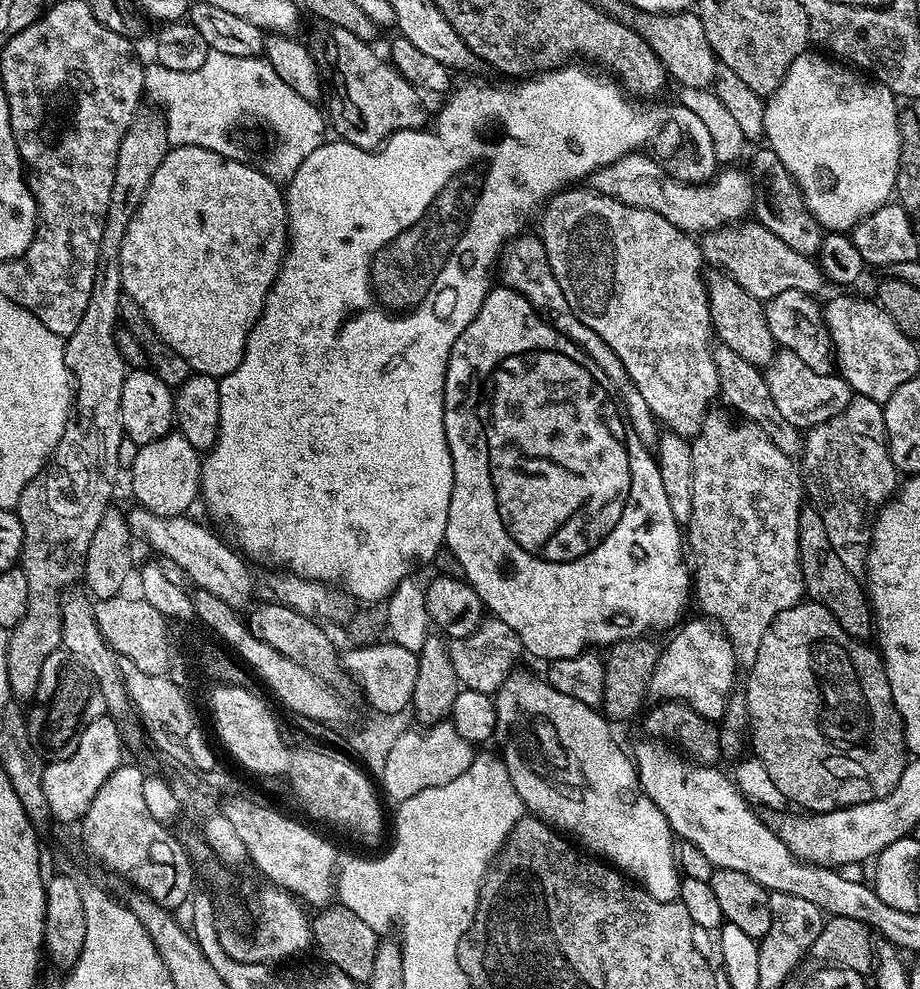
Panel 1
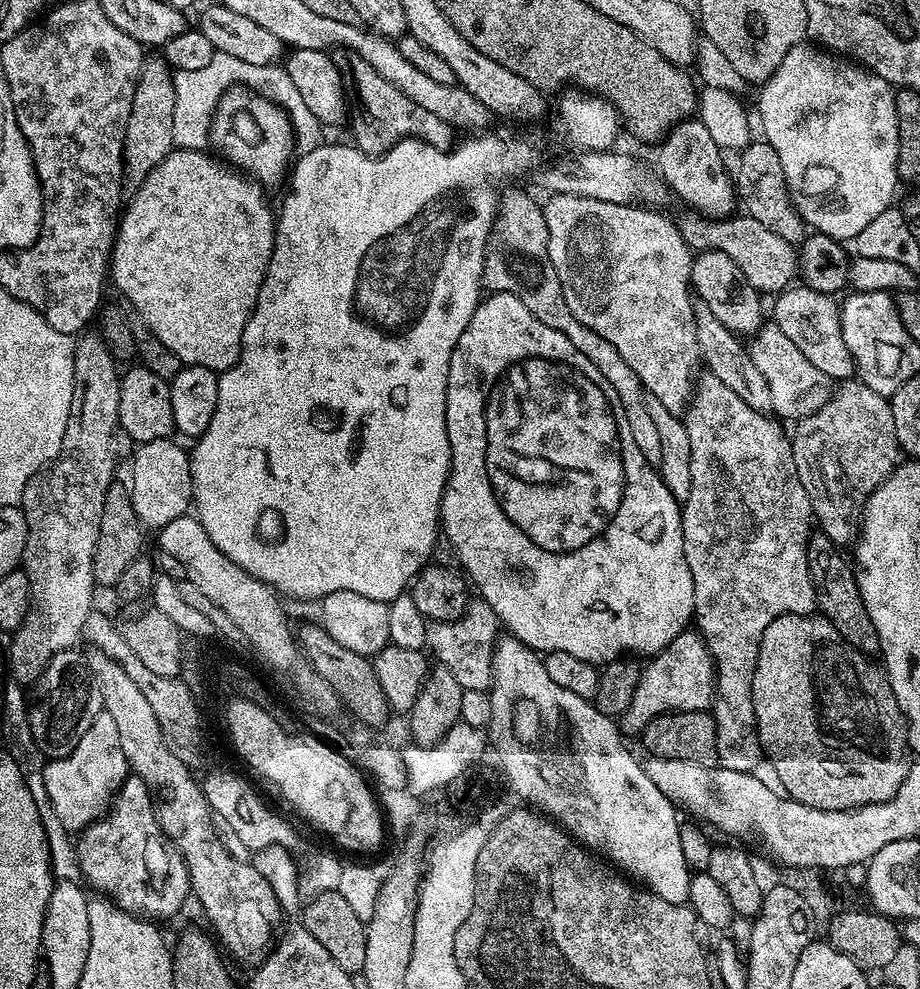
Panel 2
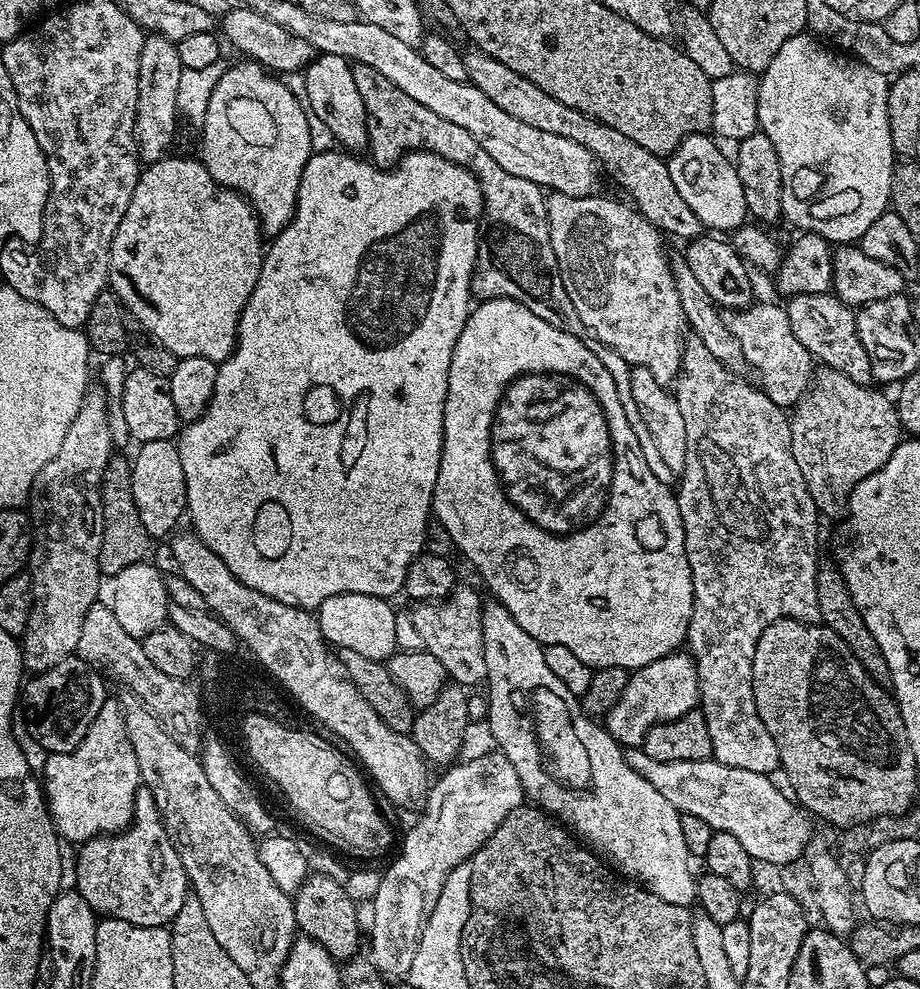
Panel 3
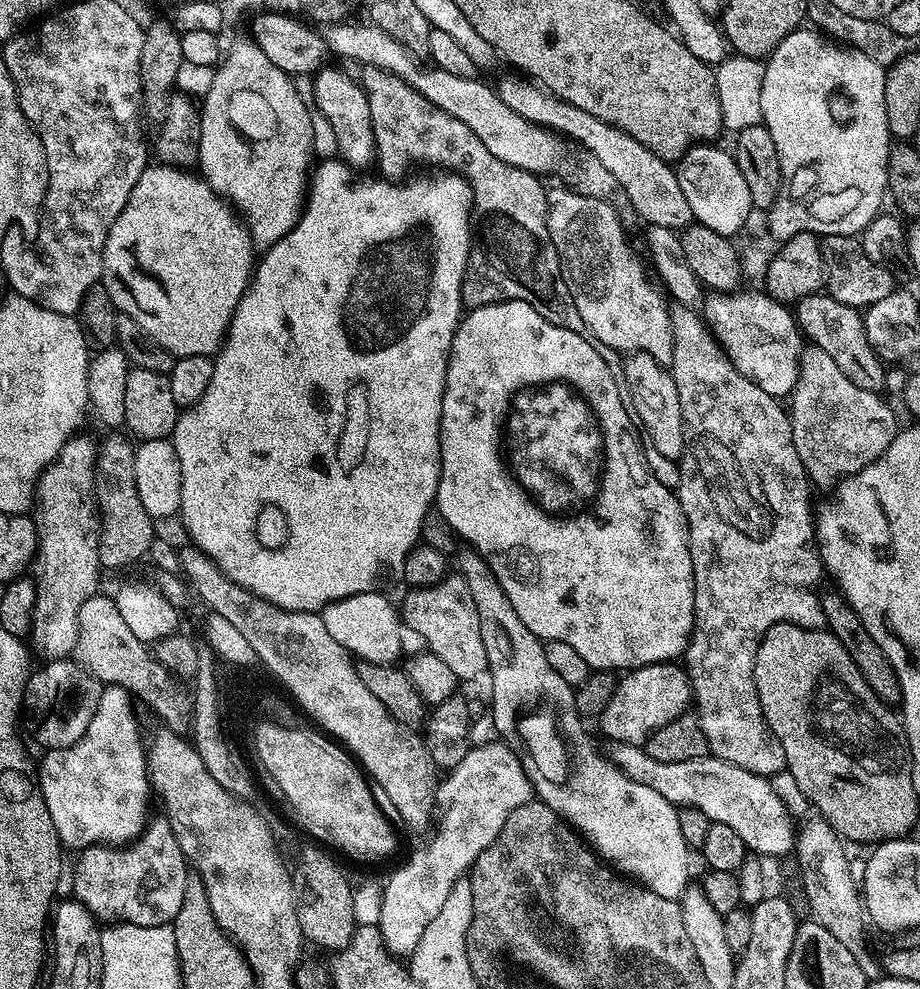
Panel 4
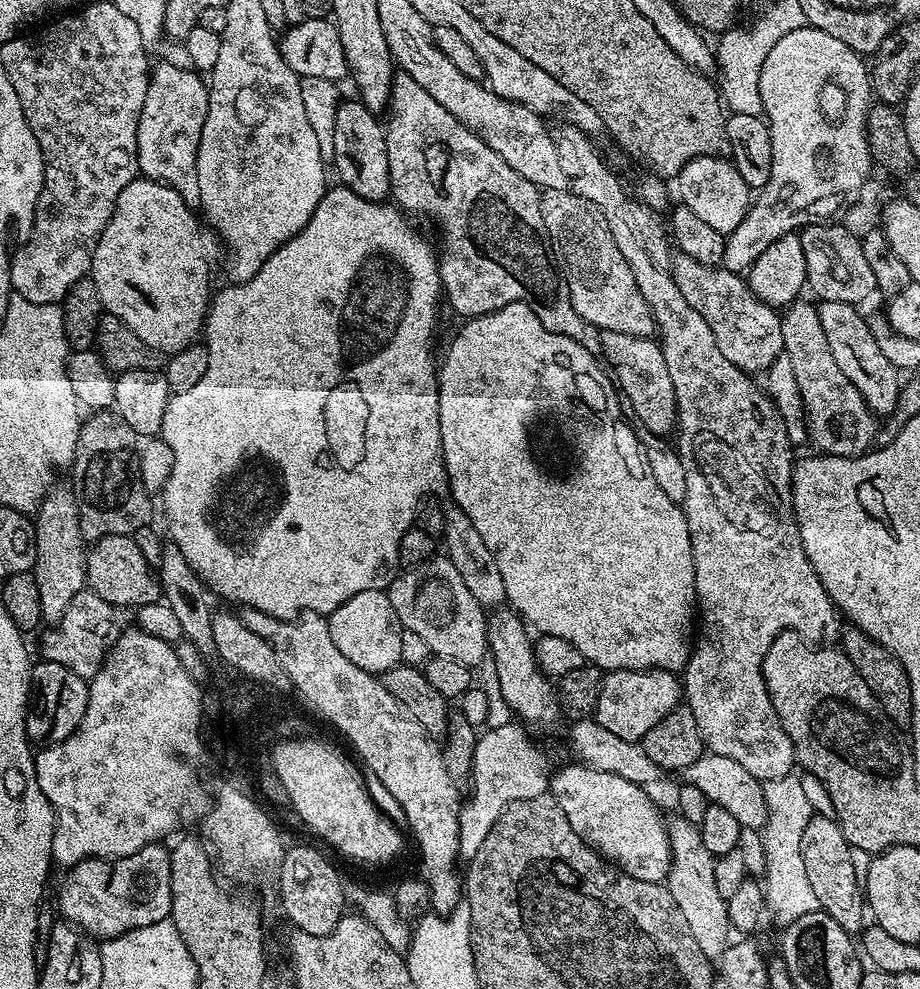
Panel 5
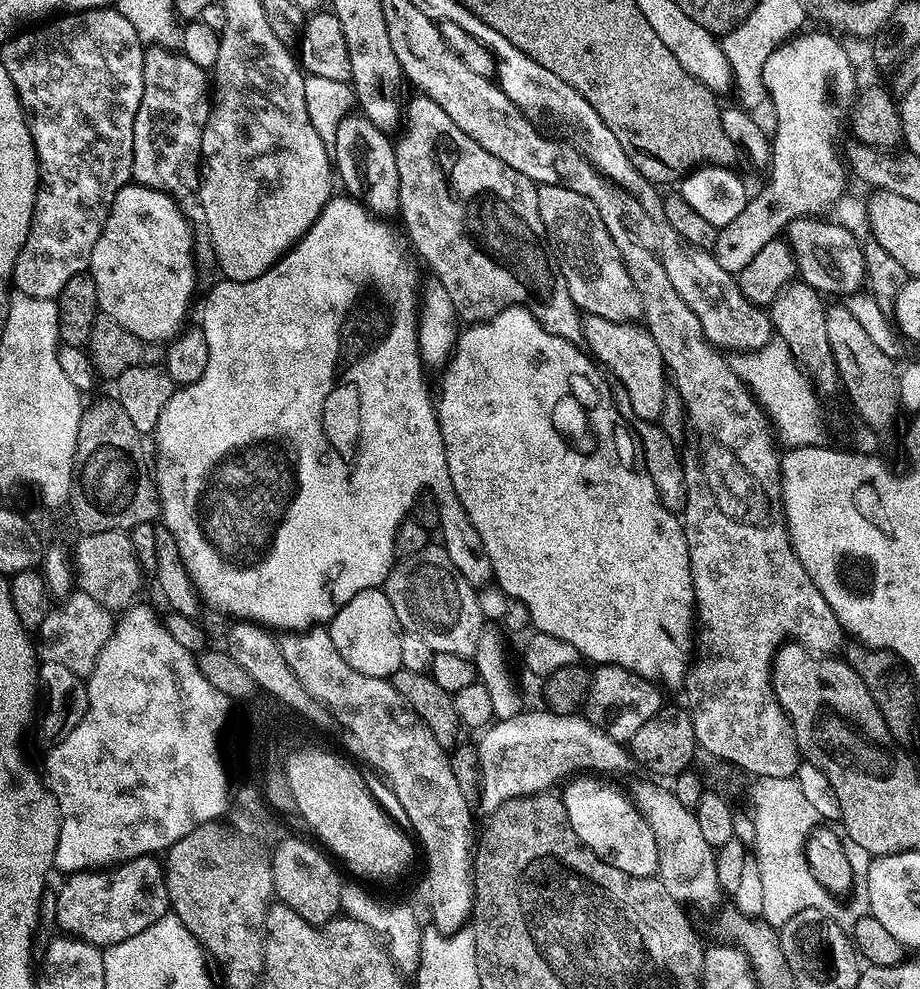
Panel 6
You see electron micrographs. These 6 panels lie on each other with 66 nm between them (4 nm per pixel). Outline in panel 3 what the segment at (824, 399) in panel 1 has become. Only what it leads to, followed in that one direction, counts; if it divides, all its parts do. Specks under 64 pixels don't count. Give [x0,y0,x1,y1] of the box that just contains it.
[726,303,814,410]

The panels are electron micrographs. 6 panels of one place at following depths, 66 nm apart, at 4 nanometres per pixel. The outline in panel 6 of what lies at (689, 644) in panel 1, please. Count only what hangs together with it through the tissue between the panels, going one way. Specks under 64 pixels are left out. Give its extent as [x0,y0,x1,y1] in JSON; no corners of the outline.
[586,664,661,742]

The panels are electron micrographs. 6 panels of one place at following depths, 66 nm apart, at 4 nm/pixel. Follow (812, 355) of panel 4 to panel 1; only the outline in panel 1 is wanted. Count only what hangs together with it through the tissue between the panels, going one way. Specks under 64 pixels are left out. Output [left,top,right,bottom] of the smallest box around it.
[802,395,898,573]

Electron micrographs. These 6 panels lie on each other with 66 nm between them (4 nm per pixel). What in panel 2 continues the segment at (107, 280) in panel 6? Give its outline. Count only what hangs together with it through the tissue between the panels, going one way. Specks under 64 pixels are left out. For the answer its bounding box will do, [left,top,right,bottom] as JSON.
[110,148,276,374]

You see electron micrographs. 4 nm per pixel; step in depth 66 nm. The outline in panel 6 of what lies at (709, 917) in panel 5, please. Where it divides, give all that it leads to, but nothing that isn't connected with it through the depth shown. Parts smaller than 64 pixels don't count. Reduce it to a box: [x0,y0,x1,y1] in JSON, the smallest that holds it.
[630,781,722,908]

